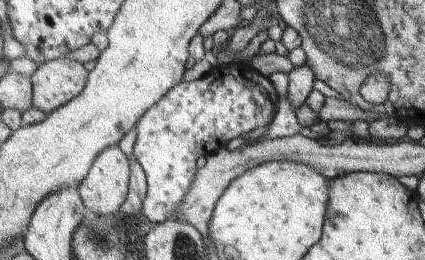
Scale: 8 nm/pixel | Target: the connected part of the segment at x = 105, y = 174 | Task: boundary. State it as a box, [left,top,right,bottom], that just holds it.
[78,146,132,216]

